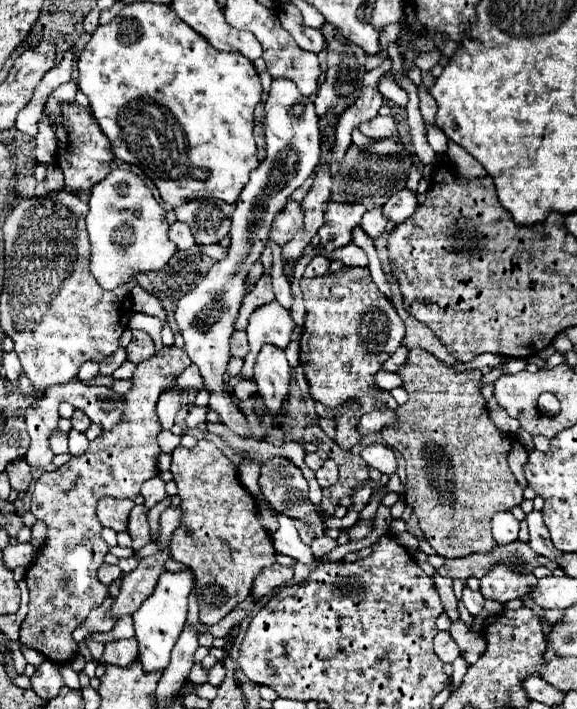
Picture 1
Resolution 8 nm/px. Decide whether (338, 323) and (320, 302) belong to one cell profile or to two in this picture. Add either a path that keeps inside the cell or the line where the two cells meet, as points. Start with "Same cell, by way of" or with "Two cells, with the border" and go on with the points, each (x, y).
Same cell, by way of (326, 323)

